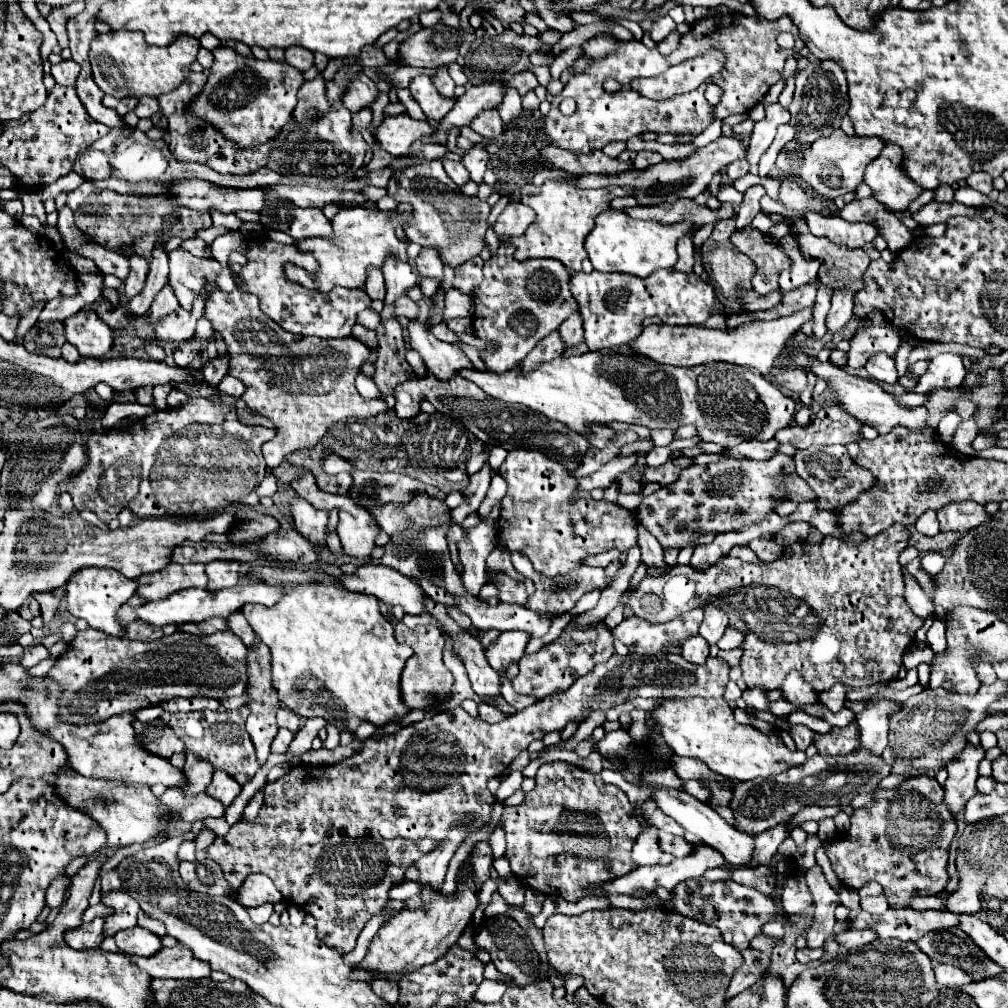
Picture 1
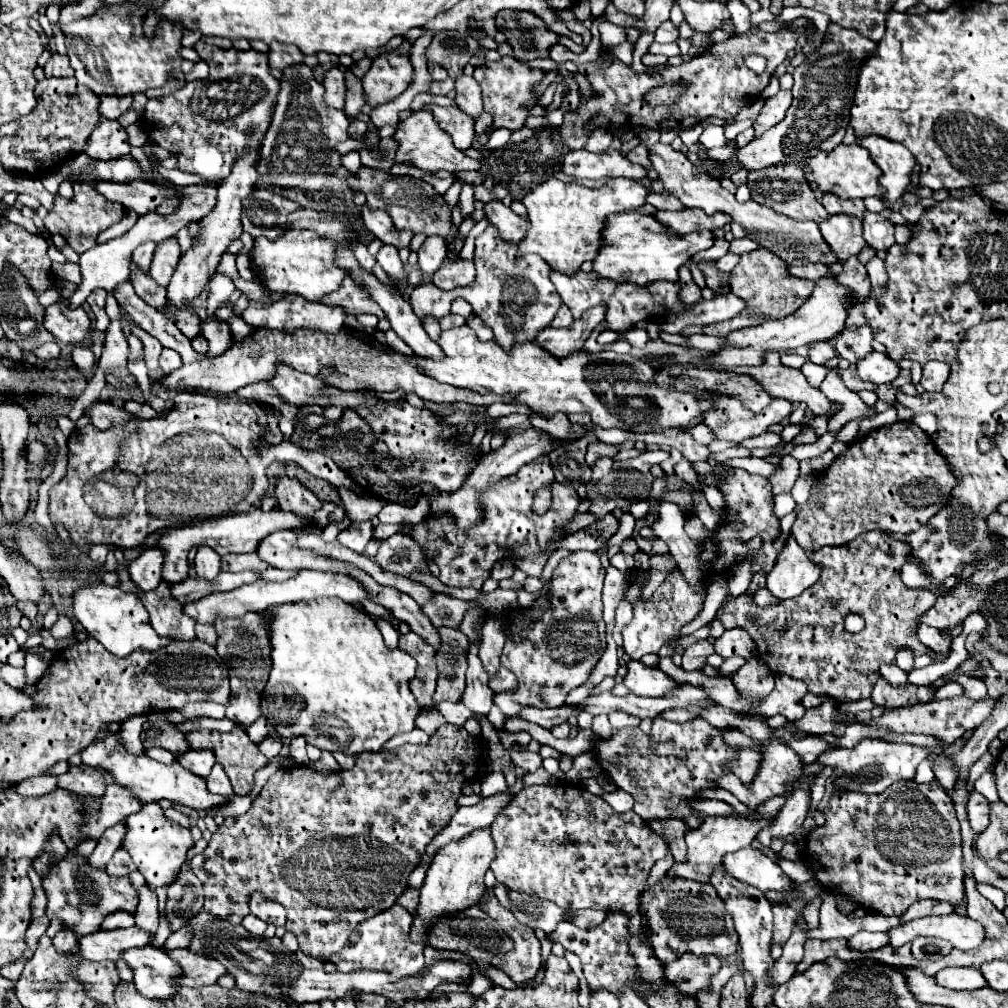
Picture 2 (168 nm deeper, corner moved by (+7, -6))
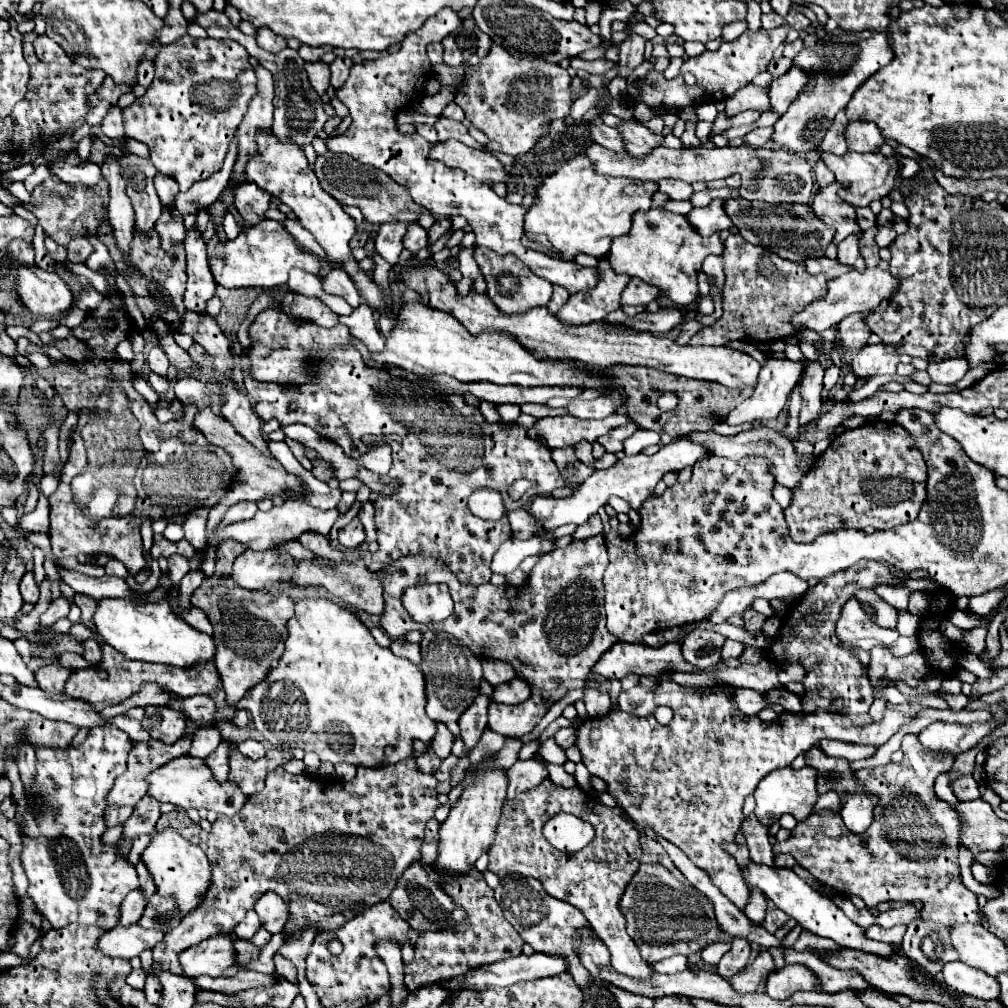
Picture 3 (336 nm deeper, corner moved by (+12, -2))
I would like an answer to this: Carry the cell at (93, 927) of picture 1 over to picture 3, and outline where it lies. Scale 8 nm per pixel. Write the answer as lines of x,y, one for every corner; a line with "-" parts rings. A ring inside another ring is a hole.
140,924
132,926
116,926
112,930
106,930
98,942
96,950
100,950
104,956
110,958
134,958
140,956
146,948
154,948
156,942
160,942
164,934
160,930
146,930

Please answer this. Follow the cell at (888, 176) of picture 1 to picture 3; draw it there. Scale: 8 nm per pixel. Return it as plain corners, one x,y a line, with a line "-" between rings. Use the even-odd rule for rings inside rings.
850,122
846,128
848,148
856,152
878,152
886,144
882,130
872,122

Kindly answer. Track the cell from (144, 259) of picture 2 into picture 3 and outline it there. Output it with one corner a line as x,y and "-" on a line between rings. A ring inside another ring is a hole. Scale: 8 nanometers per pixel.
126,154
120,160
120,168
124,170
126,194
132,198
132,206
136,210
136,230
140,234
150,234
162,214
162,204
152,184
158,170
150,160
134,154

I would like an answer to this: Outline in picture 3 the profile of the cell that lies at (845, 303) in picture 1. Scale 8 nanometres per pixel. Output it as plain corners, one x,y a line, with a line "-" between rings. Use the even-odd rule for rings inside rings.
854,234
852,238
844,238
844,242
840,242
838,262
852,266
856,272
862,272
866,266
864,266
864,258
858,252
858,238
860,238
860,234

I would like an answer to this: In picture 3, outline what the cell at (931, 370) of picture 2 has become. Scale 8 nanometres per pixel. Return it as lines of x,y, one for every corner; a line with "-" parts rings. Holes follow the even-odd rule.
946,358
928,366
928,374
936,384
954,384
966,374
966,370
968,362
964,362
964,358

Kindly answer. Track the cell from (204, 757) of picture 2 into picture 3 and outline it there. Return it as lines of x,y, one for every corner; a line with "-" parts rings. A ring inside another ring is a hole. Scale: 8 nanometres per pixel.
218,728
196,730
194,740
192,740
192,748
190,748
190,756
204,760
204,758
208,758
208,754
212,754
212,750
216,750
216,746
220,742
222,742
222,736
220,736

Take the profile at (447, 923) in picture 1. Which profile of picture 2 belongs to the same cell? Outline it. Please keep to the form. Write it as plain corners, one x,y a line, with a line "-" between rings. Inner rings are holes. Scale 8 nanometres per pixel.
491,828
475,830
473,834
467,834
457,842
449,842
449,846
443,846
441,850
437,850
433,864
427,872
427,878
421,886
419,910
411,928
411,938
415,942
427,940
427,926
425,926
427,922
437,920
449,912
459,912
469,906
477,906
479,896
485,890
483,874
489,870
489,864
493,858
495,858
495,842
491,838

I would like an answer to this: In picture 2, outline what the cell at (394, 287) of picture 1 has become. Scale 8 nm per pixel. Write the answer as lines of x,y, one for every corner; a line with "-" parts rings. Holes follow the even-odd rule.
385,244
385,246
377,252
375,258
377,258
377,262
383,266
383,270
385,270
389,276
393,276
397,282
405,282
405,268
403,268
403,264
401,264
401,260
399,260
399,252
397,252
395,246

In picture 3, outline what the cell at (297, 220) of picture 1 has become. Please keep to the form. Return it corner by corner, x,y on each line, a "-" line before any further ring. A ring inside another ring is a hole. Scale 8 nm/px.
244,182
236,188
236,208
246,224
258,224
264,220
264,190
254,182

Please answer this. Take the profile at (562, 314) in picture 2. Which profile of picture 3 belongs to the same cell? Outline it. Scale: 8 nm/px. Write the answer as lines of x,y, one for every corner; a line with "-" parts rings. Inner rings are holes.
554,286
554,296
552,296
552,300
548,302
548,310
552,312
552,314
558,314
558,310
568,302
568,294
564,294
564,290
560,290
560,286

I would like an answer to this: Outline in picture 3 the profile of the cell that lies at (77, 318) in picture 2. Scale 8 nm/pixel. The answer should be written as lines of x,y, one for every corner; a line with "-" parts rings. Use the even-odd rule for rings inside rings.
40,268
18,270
16,290
24,306
38,318
52,320
74,306
74,296
68,284
58,276

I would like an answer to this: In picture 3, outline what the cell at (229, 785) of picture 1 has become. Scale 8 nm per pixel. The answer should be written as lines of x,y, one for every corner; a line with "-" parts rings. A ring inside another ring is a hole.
220,744
208,758
206,758
208,768
212,770
216,782
224,784
228,780
228,744

